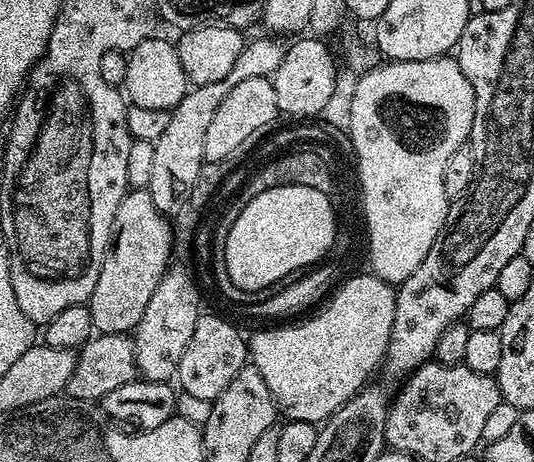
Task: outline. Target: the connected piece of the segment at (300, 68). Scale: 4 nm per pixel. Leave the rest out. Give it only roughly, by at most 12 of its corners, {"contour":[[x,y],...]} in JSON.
{"contour":[[308,34],[270,77],[281,113],[316,116],[336,92],[336,60]]}

